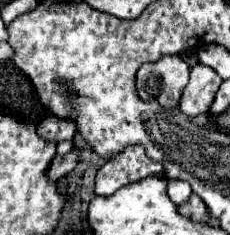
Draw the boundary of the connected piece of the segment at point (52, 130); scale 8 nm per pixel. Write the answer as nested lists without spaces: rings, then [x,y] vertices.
[[[46,117],[40,125],[38,125],[38,135],[46,141],[54,141],[54,143],[60,143],[60,141],[66,141],[66,139],[72,139],[76,133],[76,125],[72,125],[72,121],[68,119],[60,119],[60,117]]]

